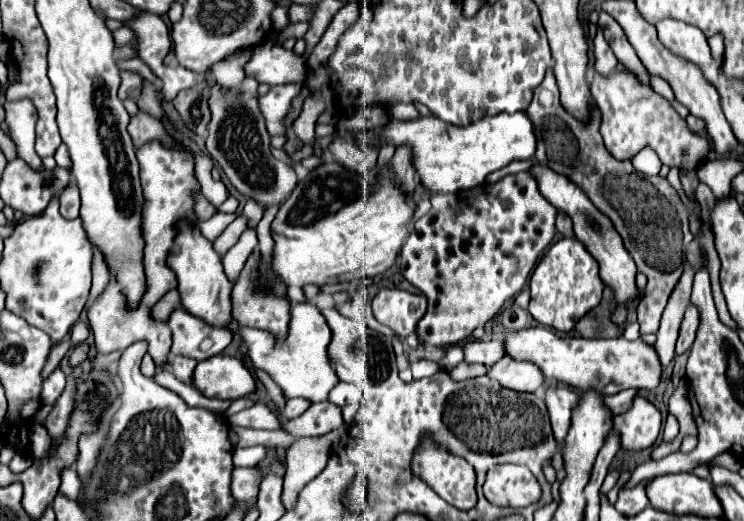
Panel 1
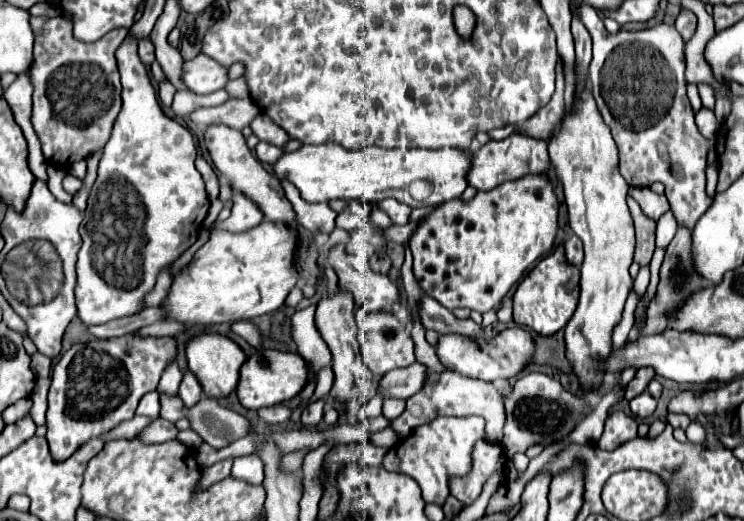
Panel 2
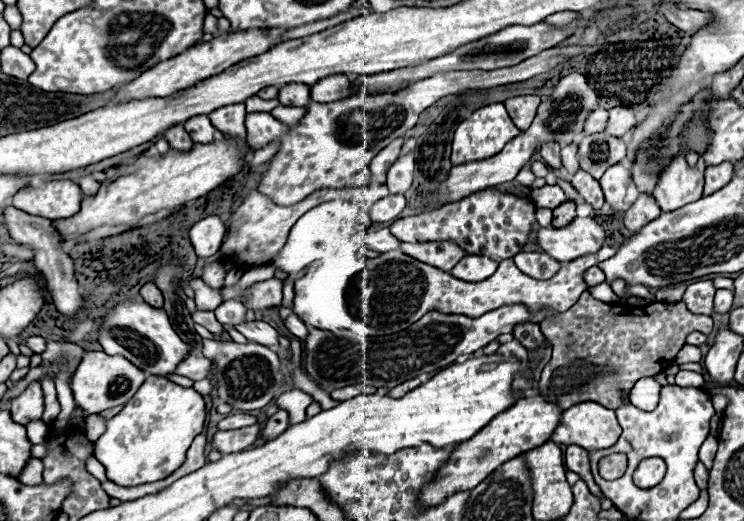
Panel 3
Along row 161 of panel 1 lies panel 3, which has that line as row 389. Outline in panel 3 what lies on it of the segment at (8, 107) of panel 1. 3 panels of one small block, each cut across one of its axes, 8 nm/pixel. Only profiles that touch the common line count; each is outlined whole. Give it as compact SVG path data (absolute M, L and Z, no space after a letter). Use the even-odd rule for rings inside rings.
M32 382L22 394L12 400L12 418L20 424L28 424L28 420L40 420L44 412L44 396L38 382Z

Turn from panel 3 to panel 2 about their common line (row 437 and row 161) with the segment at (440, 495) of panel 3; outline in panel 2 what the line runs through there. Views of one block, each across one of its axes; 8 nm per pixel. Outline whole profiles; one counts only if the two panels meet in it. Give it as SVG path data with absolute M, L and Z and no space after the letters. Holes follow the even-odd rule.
M510 134L500 142L490 140L478 152L474 152L472 156L474 166L468 174L468 184L474 186L476 190L492 190L494 186L506 180L518 180L528 174L544 174L548 180L556 180L546 146L548 146L546 142L536 142L536 138L524 138L524 134Z

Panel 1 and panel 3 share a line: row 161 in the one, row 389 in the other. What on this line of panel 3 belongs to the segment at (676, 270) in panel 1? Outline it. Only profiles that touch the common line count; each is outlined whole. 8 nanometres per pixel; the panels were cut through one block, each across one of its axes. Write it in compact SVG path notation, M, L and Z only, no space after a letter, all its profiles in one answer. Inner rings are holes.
M584 292L570 310L544 318L540 328L552 344L552 360L542 370L538 392L560 410L580 402L598 402L616 410L622 390L628 392L636 380L664 372L690 332L712 332L712 318L692 314L684 302L624 308L594 300Z

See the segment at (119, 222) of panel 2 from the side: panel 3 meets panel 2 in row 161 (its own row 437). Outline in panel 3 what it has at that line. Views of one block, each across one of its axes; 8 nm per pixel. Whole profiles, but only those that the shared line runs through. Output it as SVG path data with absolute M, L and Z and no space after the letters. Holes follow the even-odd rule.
M148 376L124 410L108 420L106 432L94 442L94 456L106 468L108 480L118 486L152 484L184 464L186 450L202 432L204 420L204 398L194 388L178 386L162 376Z

